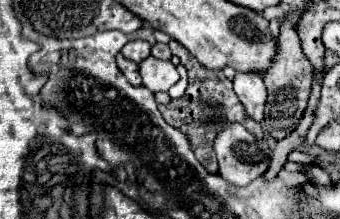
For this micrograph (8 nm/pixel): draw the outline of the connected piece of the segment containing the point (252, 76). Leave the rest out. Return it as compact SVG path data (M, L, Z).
M237 72L235 78L233 78L233 86L235 86L235 94L239 96L241 104L247 110L247 116L261 122L265 100L267 100L267 90L265 90L261 74L257 74L257 72Z

